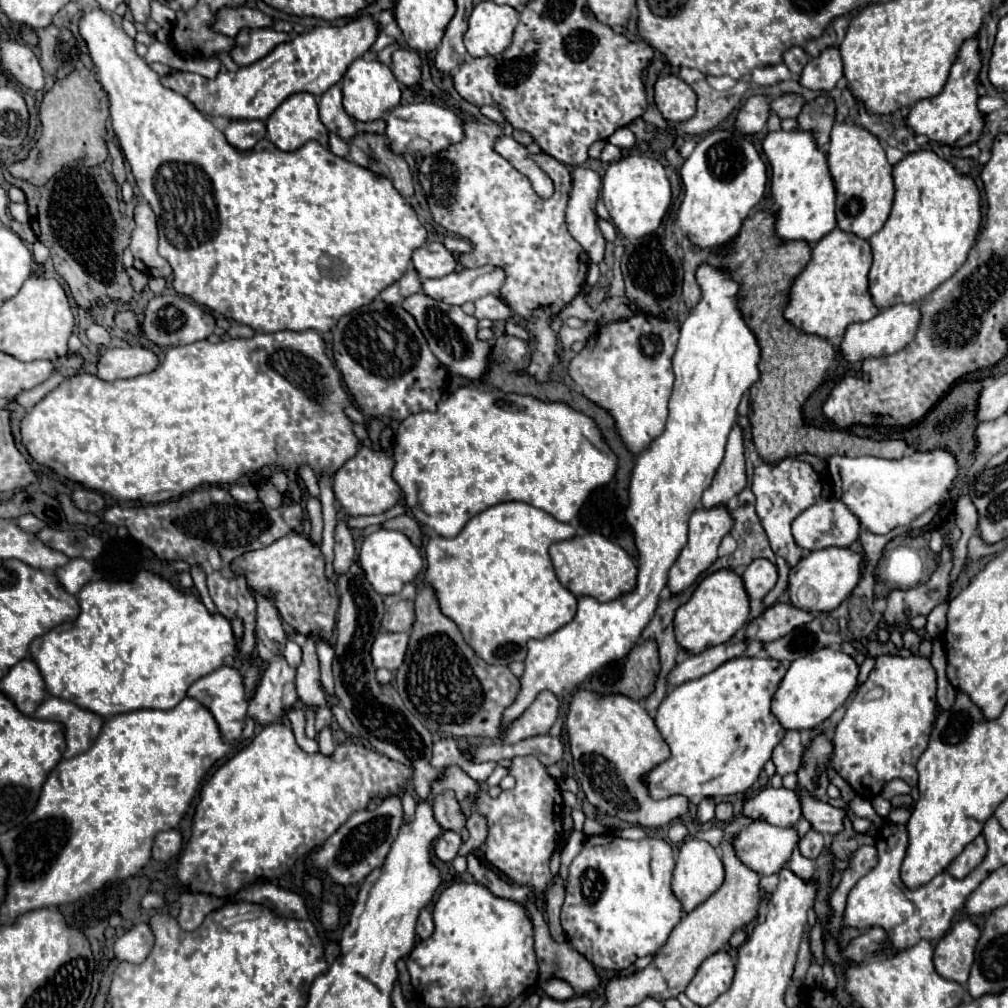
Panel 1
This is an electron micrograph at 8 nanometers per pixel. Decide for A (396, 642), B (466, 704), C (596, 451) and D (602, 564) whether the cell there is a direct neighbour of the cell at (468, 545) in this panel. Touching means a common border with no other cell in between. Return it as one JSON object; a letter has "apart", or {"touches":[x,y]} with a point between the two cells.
{"A":"apart","B":{"touches":[460,630]},"C":{"touches":[505,502]},"D":{"touches":[554,569]}}

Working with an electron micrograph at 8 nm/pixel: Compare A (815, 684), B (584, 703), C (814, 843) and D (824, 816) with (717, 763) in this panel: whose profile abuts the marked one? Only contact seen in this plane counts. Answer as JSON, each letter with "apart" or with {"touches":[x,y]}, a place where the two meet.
{"A":{"touches":[771,703]},"B":{"touches":[658,764]},"C":"apart","D":"apart"}

